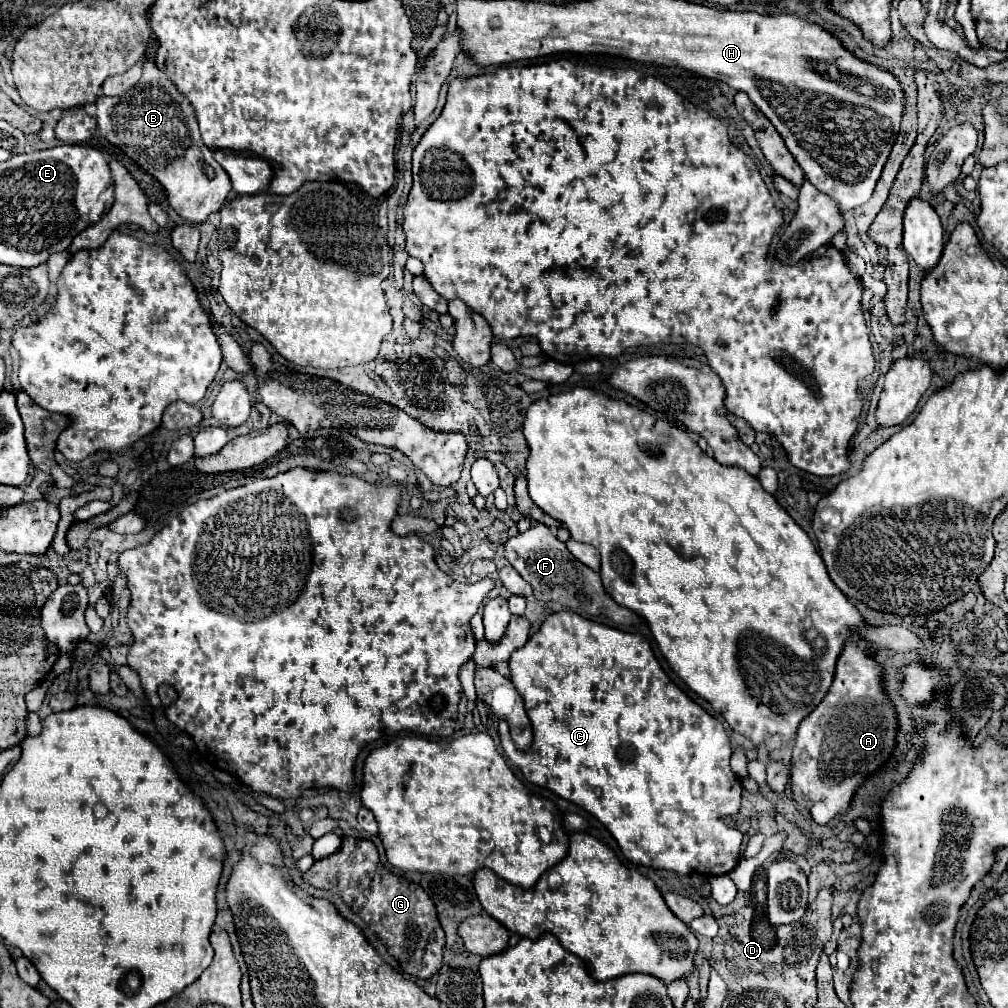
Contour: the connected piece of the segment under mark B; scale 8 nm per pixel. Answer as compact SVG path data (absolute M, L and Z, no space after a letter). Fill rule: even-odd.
M145 59L139 83L119 97L99 97L97 125L101 135L117 145L127 157L141 163L165 189L169 205L189 223L203 223L211 213L219 211L231 193L231 181L225 169L217 165L213 151L203 145L195 109L185 95L169 81L169 77Z

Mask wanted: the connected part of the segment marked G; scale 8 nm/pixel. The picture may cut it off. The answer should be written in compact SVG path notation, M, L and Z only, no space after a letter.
M343 837L341 849L325 859L315 861L313 867L303 873L303 881L341 895L341 899L365 923L369 923L377 939L387 949L395 949L395 959L405 973L419 979L429 979L441 969L445 933L439 925L433 901L417 883L389 873L381 865L377 847L371 841Z

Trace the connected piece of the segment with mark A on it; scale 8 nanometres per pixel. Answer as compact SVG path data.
M849 643L837 657L835 677L827 695L815 707L815 711L811 711L801 721L797 729L791 759L791 795L795 803L805 807L815 823L819 825L829 823L837 813L849 807L849 801L855 789L863 783L863 779L875 773L889 759L895 747L895 733L897 717L881 687L881 667L863 649L859 649L855 643Z

